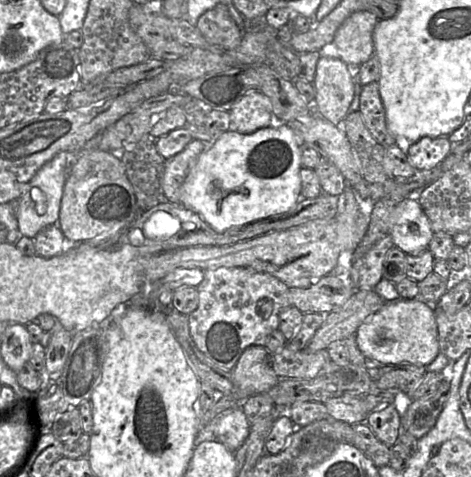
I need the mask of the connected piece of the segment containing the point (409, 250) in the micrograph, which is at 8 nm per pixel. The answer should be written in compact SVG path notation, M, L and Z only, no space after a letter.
M406 198L392 210L389 235L406 255L417 256L428 249L433 237L431 223L416 198Z

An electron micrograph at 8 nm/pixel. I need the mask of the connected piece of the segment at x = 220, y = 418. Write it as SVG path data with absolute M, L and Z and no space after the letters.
M236 406L218 414L211 421L211 430L217 440L236 452L250 433L250 424L242 408Z

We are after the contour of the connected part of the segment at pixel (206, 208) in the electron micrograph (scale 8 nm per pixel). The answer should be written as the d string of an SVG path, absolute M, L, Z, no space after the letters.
M287 124L258 129L251 134L227 130L206 145L180 189L180 204L200 215L218 233L240 228L293 210L301 199L302 168L298 137Z

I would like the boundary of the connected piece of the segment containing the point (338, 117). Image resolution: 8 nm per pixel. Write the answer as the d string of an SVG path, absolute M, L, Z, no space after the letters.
M320 57L312 85L316 113L333 125L343 121L354 97L347 65L339 58Z

